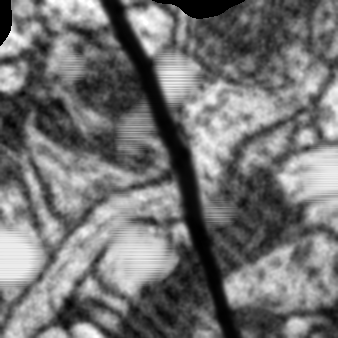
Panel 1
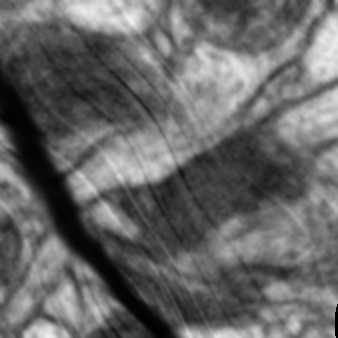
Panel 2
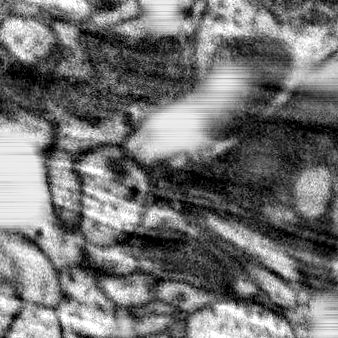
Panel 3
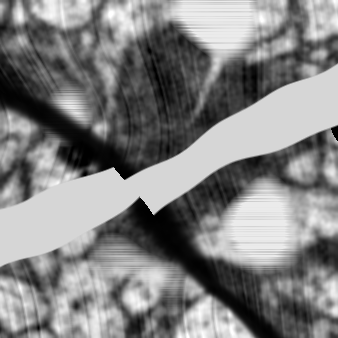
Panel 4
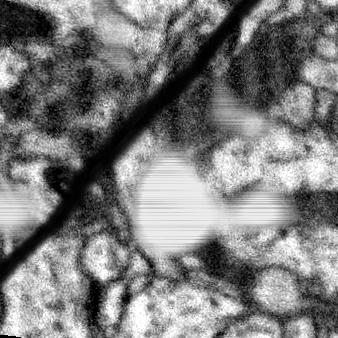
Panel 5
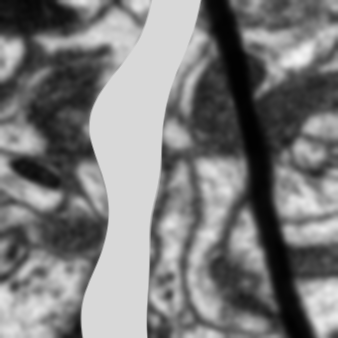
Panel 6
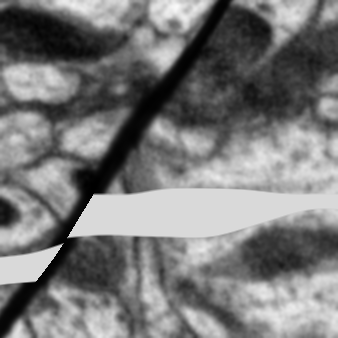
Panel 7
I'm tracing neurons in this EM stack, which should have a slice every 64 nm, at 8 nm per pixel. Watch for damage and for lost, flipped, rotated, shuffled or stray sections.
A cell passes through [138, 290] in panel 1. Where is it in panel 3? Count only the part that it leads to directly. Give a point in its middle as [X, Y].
[115, 200]

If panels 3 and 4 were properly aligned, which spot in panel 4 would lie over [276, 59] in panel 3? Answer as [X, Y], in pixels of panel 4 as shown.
[183, 59]

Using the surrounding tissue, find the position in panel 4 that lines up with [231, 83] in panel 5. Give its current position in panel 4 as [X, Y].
[208, 119]

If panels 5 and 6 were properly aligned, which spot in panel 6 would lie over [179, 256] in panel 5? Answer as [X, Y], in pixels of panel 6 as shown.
[227, 294]

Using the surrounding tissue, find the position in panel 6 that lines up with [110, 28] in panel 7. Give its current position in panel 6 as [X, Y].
[86, 2]

